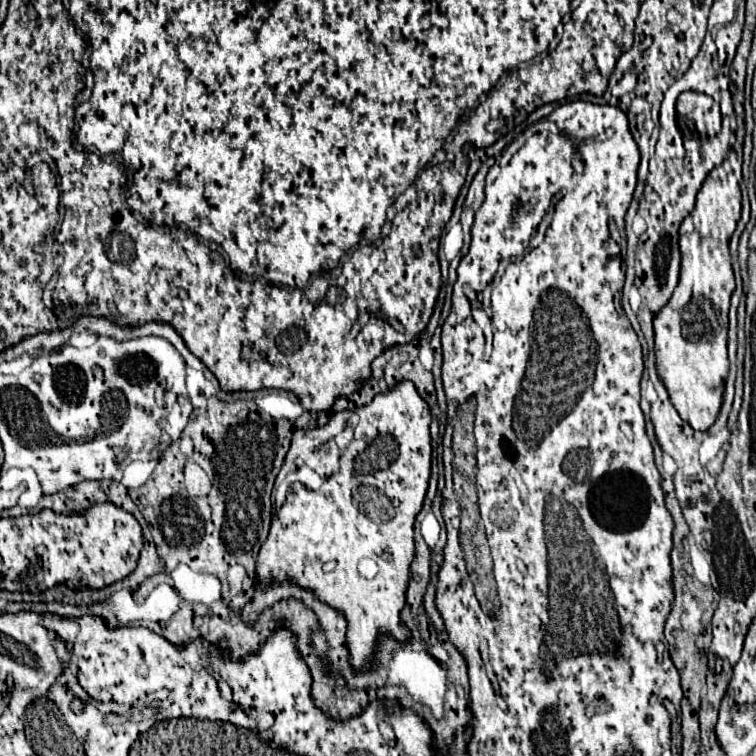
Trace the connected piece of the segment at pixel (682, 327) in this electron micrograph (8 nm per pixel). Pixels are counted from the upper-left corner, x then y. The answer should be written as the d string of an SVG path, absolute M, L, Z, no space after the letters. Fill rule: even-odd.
M737 122L737 142L727 162L713 168L697 194L695 210L679 228L681 253L679 284L671 302L659 310L655 326L657 374L669 392L679 416L695 430L707 430L721 408L723 384L729 372L727 362L727 310L735 290L729 241L741 218L741 166L745 122Z

